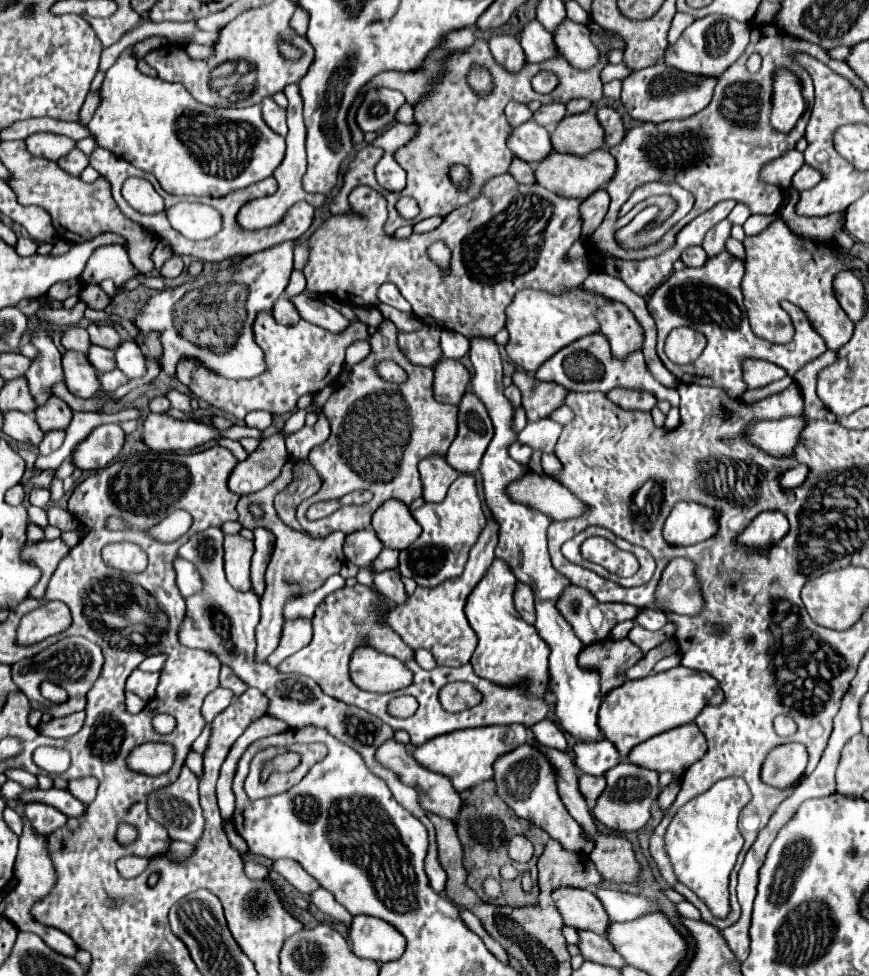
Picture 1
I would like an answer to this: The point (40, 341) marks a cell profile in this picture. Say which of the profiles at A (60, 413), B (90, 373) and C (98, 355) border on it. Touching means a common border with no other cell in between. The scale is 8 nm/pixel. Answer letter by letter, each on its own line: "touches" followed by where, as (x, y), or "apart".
A: touches (46, 401)
B: touches (62, 367)
C: apart

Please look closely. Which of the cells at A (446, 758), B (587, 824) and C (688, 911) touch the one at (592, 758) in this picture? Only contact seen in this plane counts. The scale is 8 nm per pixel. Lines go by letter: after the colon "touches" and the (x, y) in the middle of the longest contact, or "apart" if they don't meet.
A: apart
B: touches (575, 766)
C: apart

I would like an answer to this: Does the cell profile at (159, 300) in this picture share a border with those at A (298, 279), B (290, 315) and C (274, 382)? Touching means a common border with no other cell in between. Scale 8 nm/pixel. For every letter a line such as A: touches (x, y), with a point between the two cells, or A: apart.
A: touches (288, 282)
B: touches (275, 301)
C: touches (222, 374)

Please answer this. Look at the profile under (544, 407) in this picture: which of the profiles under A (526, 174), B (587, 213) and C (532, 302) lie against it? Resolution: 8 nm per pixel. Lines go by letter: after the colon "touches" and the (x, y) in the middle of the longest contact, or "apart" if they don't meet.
A: apart
B: apart
C: touches (525, 371)

